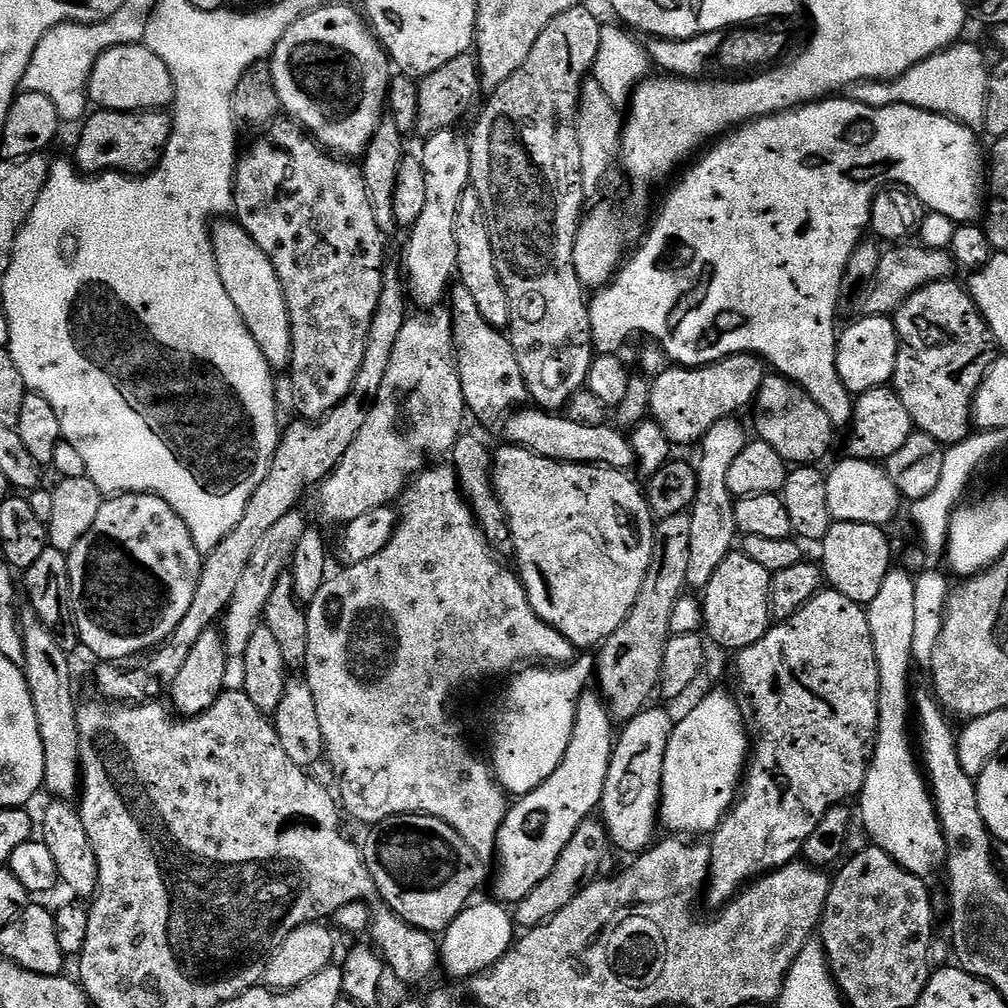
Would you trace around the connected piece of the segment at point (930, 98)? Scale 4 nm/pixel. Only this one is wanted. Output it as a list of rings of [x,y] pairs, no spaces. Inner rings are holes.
[[[957,42],[951,48],[918,62],[918,66],[906,70],[906,74],[897,80],[870,80],[857,84],[851,89],[851,99],[875,108],[905,104],[911,108],[936,112],[939,116],[949,116],[973,130],[983,129],[990,69],[984,61],[984,52],[972,44],[964,43]]]

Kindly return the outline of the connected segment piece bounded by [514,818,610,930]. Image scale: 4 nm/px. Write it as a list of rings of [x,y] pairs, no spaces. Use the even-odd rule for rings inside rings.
[[[589,818],[580,824],[578,830],[574,830],[574,838],[566,842],[566,850],[562,850],[562,854],[558,856],[558,862],[554,862],[554,870],[550,870],[545,880],[526,898],[522,898],[520,904],[515,905],[515,923],[519,927],[521,924],[521,929],[531,930],[537,928],[539,924],[545,924],[550,918],[554,918],[554,914],[566,910],[566,906],[570,906],[570,902],[574,902],[574,898],[578,898],[578,894],[586,890],[586,886],[601,879],[600,867],[608,856],[608,848],[610,849],[608,829],[599,819]]]

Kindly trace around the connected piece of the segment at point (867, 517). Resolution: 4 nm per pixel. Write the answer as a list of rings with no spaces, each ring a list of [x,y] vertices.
[[[843,459],[826,472],[826,498],[830,501],[833,521],[888,526],[900,512],[902,497],[896,484],[888,476],[887,467],[870,460]]]

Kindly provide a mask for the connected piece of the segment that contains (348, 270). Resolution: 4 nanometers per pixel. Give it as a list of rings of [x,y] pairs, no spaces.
[[[280,118],[268,125],[259,133],[260,136],[252,144],[248,153],[239,157],[236,165],[236,203],[234,205],[235,219],[241,224],[250,238],[262,246],[266,258],[274,266],[278,274],[278,282],[282,282],[282,294],[286,298],[286,310],[292,323],[292,396],[296,399],[296,408],[303,419],[308,422],[319,422],[328,412],[334,410],[350,394],[354,380],[358,378],[358,370],[362,366],[362,356],[366,354],[366,338],[370,334],[370,322],[374,318],[374,310],[378,306],[378,298],[384,285],[384,240],[378,230],[378,222],[374,222],[374,210],[370,206],[370,198],[366,190],[363,171],[356,168],[355,163],[344,158],[337,158],[331,151],[325,150],[312,138],[304,128],[291,118]]]

